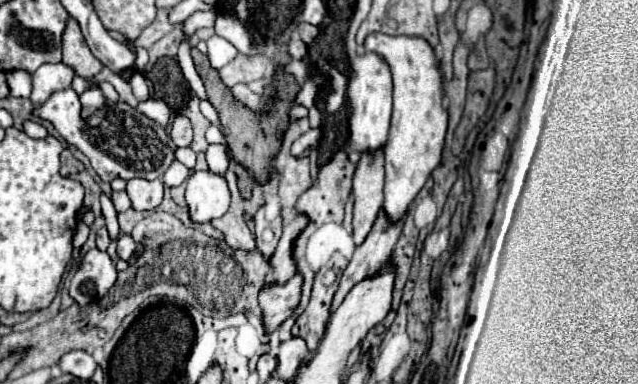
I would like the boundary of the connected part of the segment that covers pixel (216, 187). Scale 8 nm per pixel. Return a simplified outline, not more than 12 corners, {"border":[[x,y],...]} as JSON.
{"border":[[195,171],[187,181],[193,223],[209,223],[229,209],[223,177]]}

